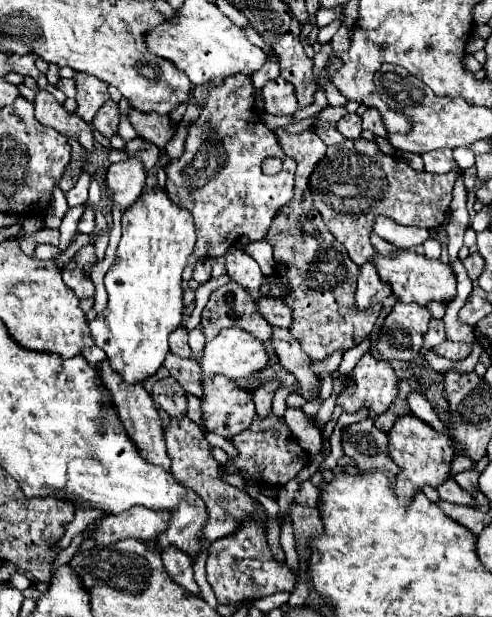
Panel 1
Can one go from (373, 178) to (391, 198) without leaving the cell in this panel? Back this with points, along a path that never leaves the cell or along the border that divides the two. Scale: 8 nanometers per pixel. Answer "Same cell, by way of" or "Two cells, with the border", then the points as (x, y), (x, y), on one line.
Same cell, by way of (384, 187)

